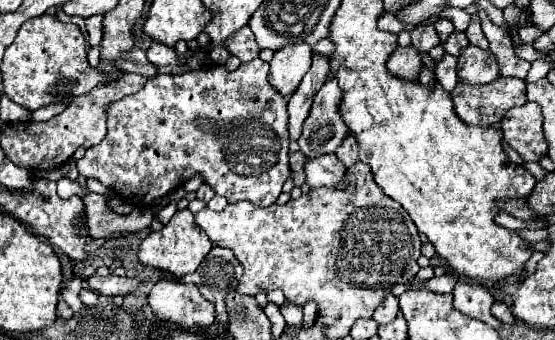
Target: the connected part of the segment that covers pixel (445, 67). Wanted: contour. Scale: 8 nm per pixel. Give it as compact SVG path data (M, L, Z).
M448 53L441 60L436 61L434 74L439 83L449 93L454 90L458 81L457 64L458 59Z

